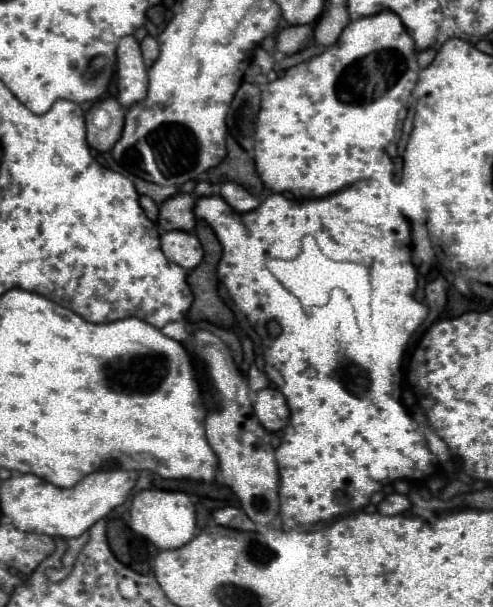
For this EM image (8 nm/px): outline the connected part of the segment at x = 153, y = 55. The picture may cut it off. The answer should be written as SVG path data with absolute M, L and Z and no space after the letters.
M145 36L145 40L141 42L141 50L143 50L143 58L147 66L151 66L159 56L159 44L153 36Z

